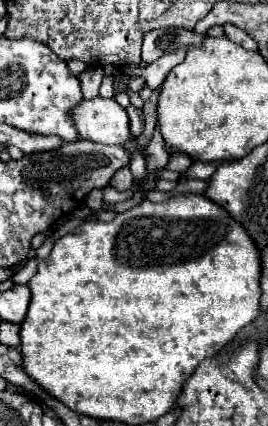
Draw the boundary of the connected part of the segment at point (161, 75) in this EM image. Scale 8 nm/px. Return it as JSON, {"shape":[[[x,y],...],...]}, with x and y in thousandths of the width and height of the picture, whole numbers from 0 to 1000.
{"shape":[[[683,113],[683,122],[646,122],[646,127],[601,131],[586,146],[541,155],[541,160],[489,153],[455,160],[451,169],[481,181],[526,178],[526,183],[541,188],[541,197],[549,197],[563,211],[578,211],[578,207],[593,207],[593,202],[608,197],[608,188],[616,188],[616,178],[631,174],[631,164],[653,160],[653,155],[690,136],[690,122],[698,122],[698,117]]]}

